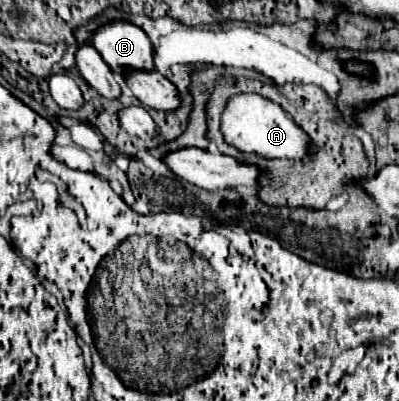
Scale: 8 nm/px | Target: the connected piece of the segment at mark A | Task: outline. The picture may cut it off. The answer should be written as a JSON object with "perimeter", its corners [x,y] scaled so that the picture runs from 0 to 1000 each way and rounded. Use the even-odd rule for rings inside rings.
{"perimeter":[[[644,232],[584,237],[554,282],[554,332],[564,352],[604,377],[644,382],[664,397],[759,397],[774,372],[774,337],[729,297],[714,272]]]}

